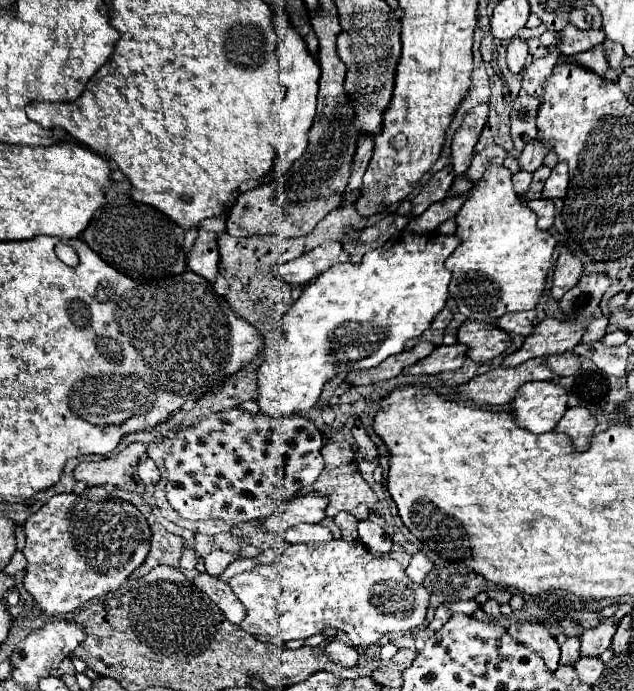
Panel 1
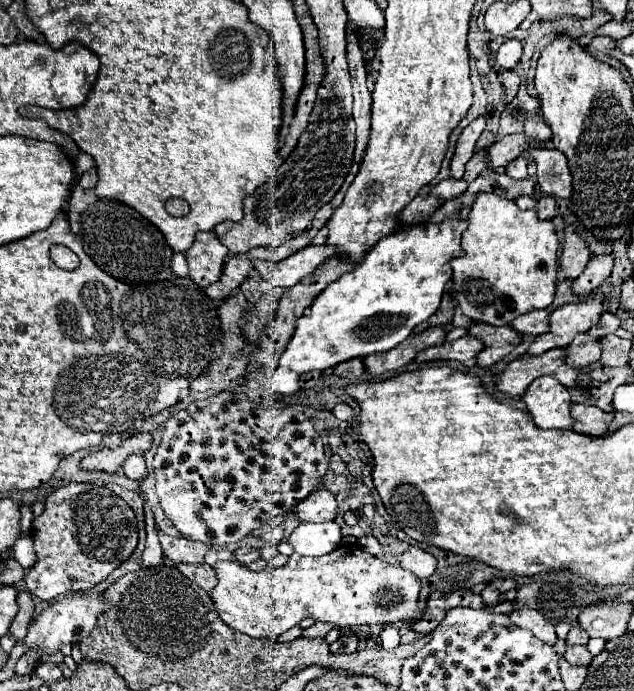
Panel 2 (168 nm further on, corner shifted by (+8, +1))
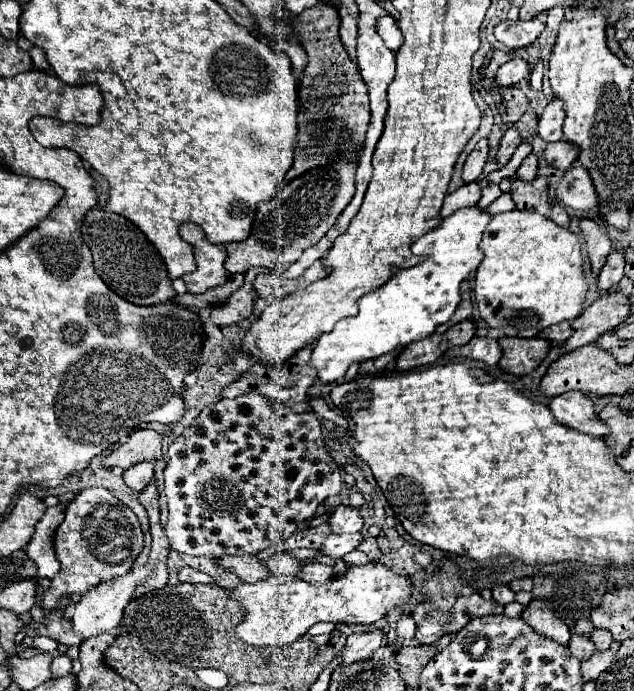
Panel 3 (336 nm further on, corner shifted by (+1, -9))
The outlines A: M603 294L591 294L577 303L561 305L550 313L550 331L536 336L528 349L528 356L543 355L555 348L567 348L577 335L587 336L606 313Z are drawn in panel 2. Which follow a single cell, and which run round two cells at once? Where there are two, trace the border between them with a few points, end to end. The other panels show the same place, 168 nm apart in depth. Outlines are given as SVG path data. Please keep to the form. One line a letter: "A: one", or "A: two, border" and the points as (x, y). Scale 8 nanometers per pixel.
A: one

